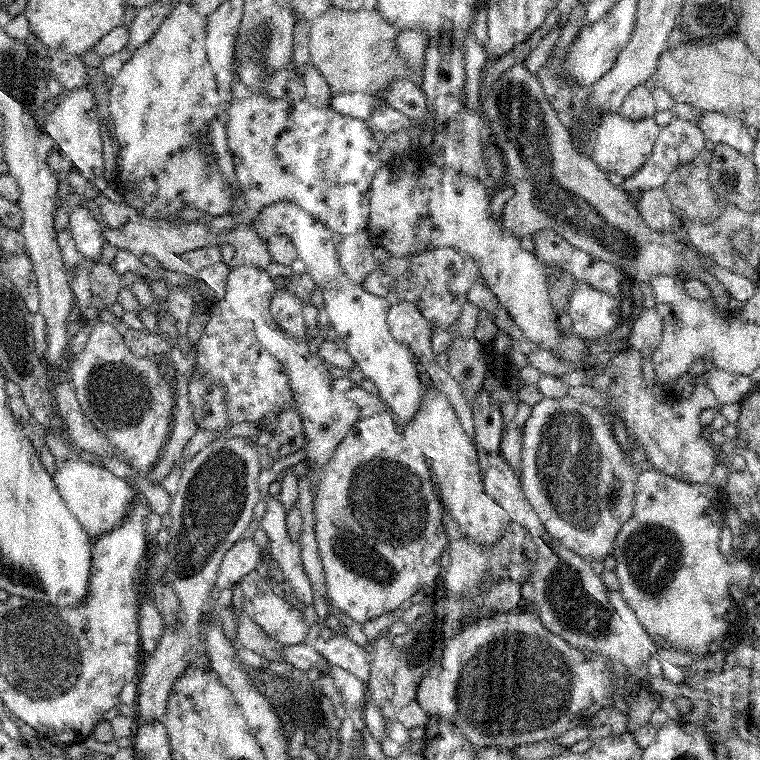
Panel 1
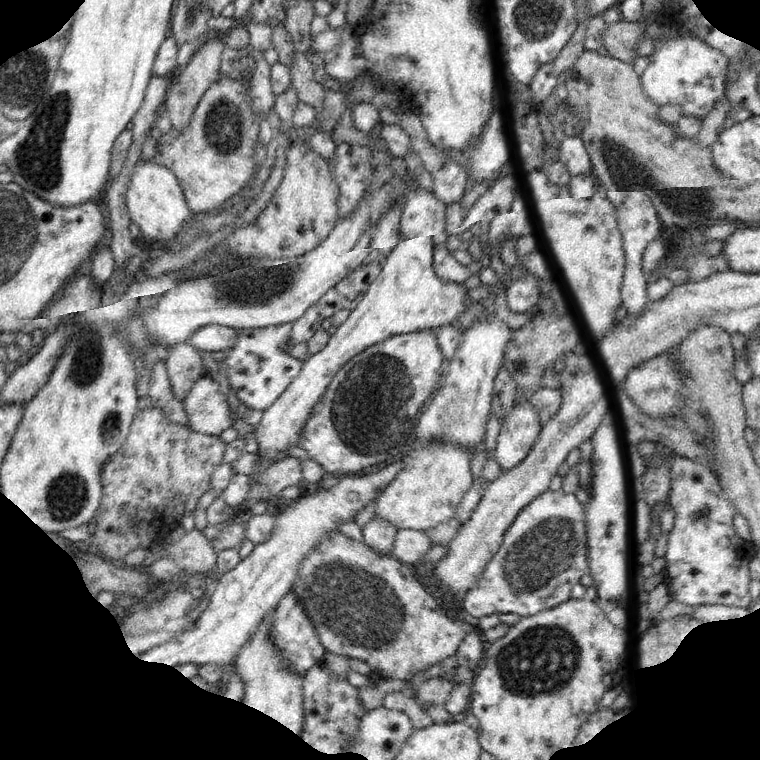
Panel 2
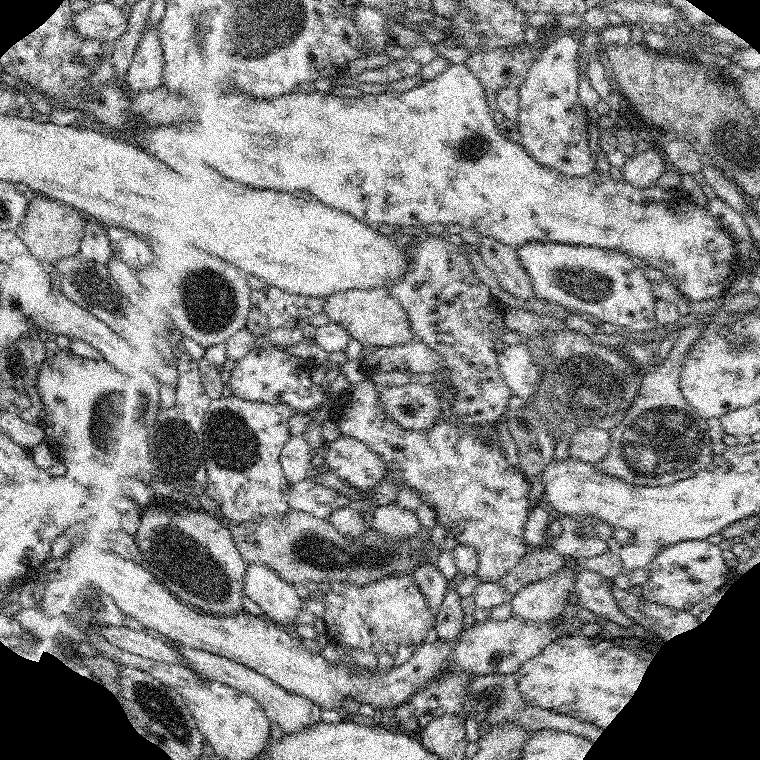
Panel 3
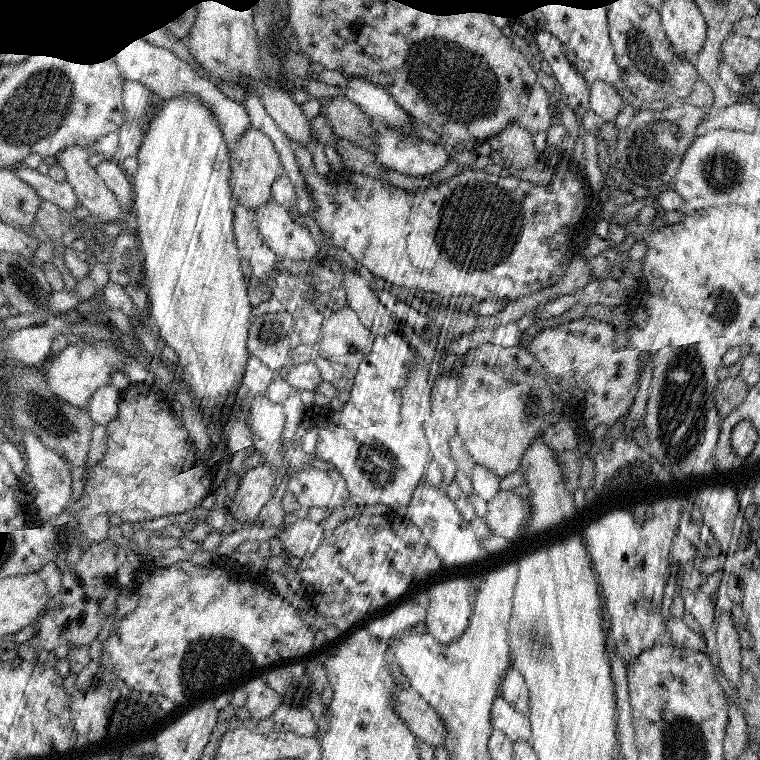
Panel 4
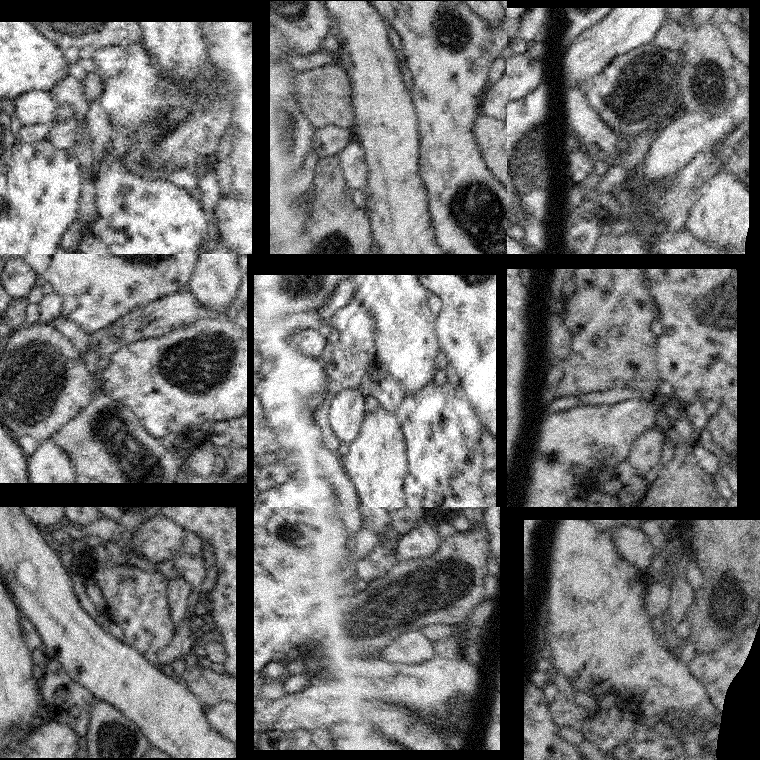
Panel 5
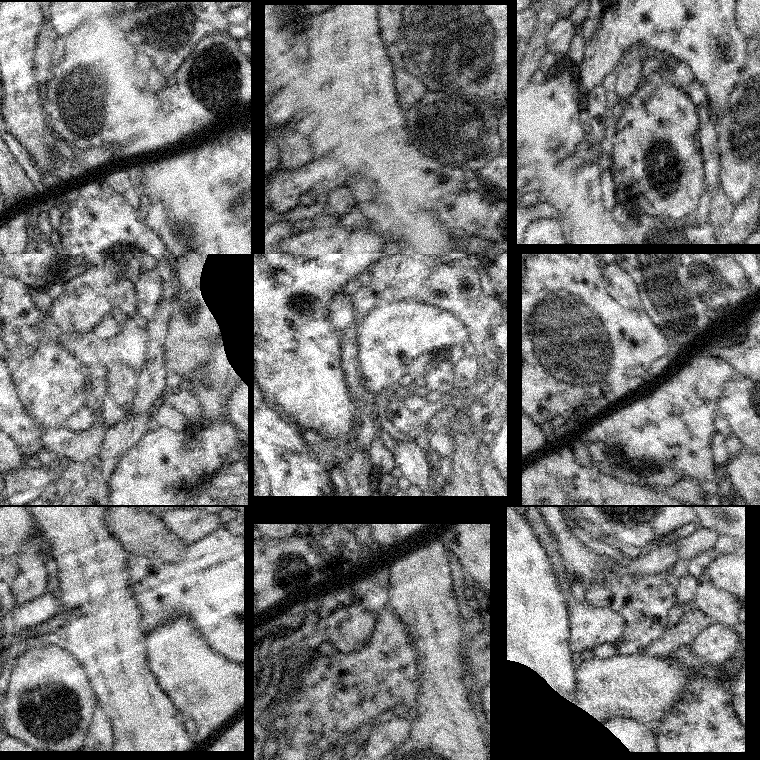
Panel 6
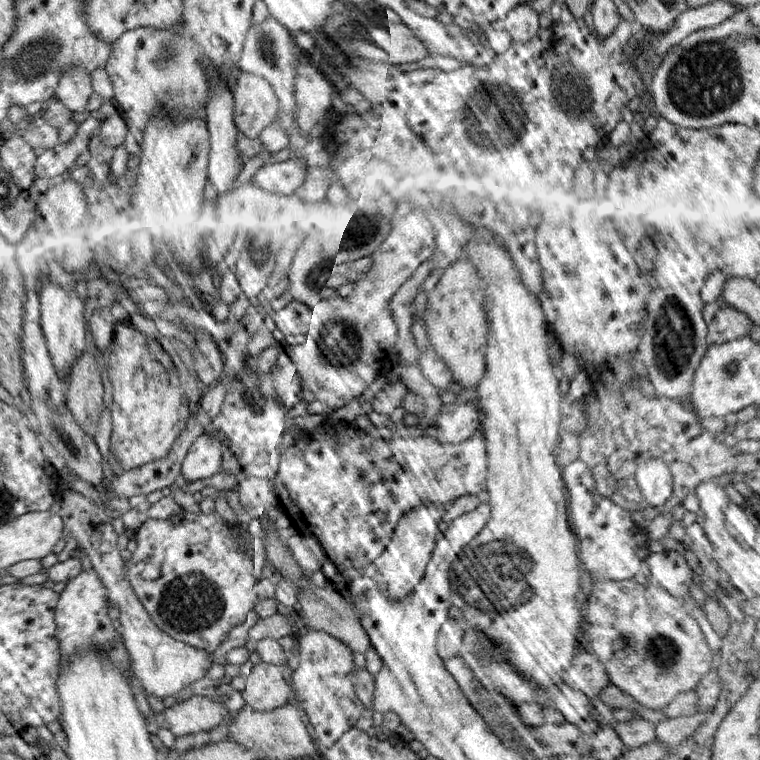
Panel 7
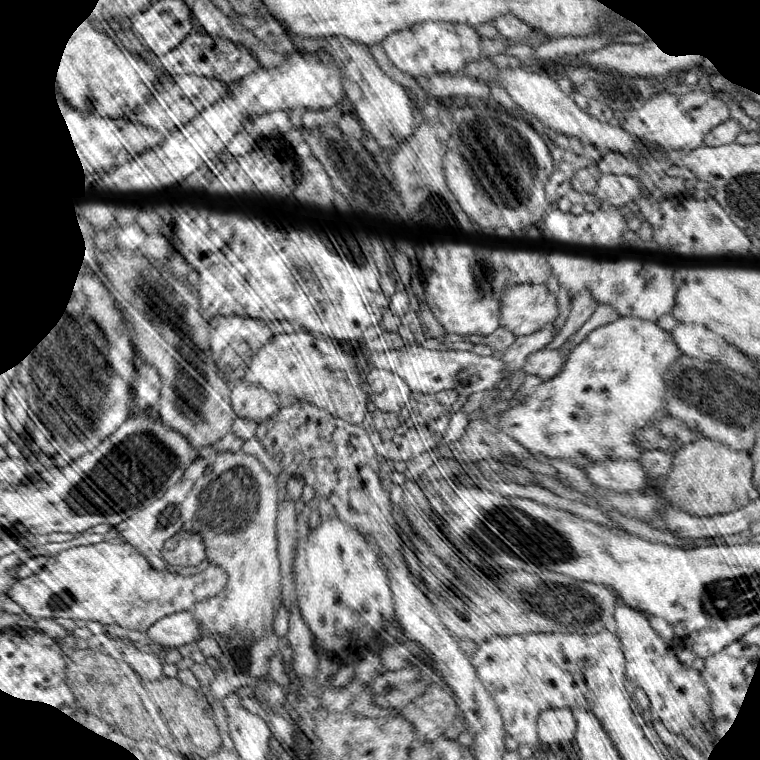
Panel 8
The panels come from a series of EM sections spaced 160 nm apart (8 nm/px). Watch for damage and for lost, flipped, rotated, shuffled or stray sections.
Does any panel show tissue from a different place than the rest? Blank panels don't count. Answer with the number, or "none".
none

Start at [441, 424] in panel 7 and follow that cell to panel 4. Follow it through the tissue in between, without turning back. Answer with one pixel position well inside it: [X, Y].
[507, 515]

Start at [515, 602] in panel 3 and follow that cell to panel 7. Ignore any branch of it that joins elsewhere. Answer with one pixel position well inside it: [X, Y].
[264, 688]

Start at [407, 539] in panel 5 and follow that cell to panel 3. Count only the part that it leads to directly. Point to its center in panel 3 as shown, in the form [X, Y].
[521, 374]

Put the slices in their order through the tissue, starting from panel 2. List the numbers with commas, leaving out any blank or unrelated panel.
2, 1, 8, 5, 3, 6, 7, 4

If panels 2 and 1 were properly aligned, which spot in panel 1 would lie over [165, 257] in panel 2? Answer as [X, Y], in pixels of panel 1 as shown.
[167, 533]

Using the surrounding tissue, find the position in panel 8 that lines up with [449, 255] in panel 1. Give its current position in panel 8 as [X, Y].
[420, 462]

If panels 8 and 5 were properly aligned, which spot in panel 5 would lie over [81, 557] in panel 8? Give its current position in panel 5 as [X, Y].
[569, 674]

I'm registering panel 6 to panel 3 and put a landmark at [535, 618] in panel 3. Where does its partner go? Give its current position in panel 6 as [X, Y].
[721, 643]

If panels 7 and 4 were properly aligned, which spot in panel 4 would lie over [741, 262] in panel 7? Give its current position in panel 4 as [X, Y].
[737, 330]

